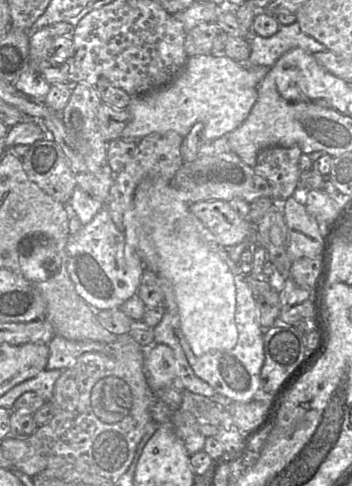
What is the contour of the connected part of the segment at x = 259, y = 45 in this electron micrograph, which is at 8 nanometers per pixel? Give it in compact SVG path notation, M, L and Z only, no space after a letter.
M297 21L290 25L280 25L279 30L270 37L262 37L253 34L249 42L251 47L249 63L251 65L266 67L272 67L285 52L293 48L302 48L309 53L324 52L328 50L324 44L304 33Z

